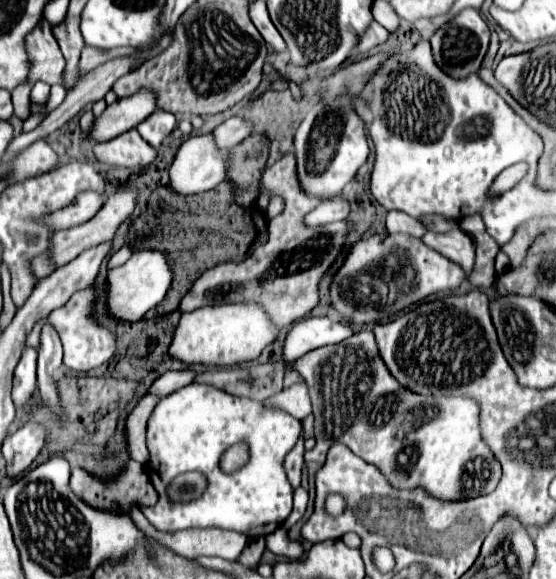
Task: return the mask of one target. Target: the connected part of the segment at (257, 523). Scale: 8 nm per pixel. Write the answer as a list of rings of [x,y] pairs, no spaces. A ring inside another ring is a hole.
[[[190,383],[188,387],[162,397],[148,421],[148,431],[146,431],[148,451],[150,451],[148,475],[152,479],[152,485],[160,491],[160,501],[154,507],[142,506],[140,510],[146,515],[146,519],[162,533],[168,533],[168,531],[176,533],[176,531],[184,531],[192,527],[218,527],[218,529],[230,529],[230,531],[242,533],[248,539],[270,535],[272,531],[280,527],[280,523],[288,519],[292,511],[294,489],[288,483],[288,477],[284,471],[284,457],[294,447],[300,435],[300,427],[302,427],[300,421],[294,419],[284,409],[266,407],[262,401],[254,401],[248,397],[234,397],[226,391],[220,391],[218,387],[204,385],[204,383]],[[234,443],[248,445],[248,461],[238,471],[224,473],[220,469],[220,457]],[[188,471],[202,473],[208,485],[198,499],[192,499],[186,503],[172,503],[166,489],[176,475],[188,473]]]

